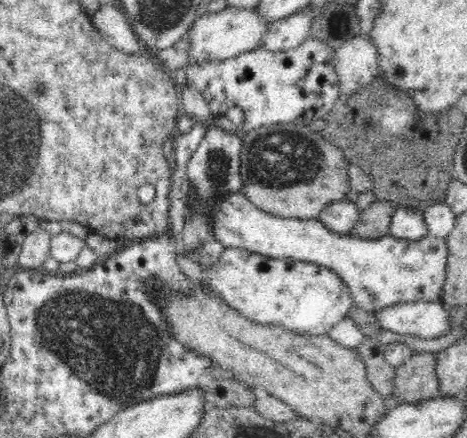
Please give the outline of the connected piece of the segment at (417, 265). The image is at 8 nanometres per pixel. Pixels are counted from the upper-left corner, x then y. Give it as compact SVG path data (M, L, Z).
M235 192L222 198L219 196L210 209L211 220L213 220L213 236L223 247L240 248L273 259L275 257L289 258L327 267L336 275L339 275L339 278L347 284L354 305L363 308L365 311L375 312L384 307L400 303L441 300L443 285L447 280L447 257L449 255L448 243L443 238L427 235L419 241L409 241L393 238L389 234L380 239L360 239L349 234L335 234L329 231L319 218L301 220L266 213L255 207L246 198L244 192Z

